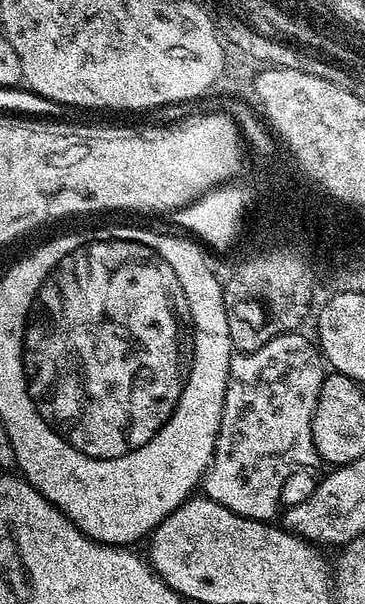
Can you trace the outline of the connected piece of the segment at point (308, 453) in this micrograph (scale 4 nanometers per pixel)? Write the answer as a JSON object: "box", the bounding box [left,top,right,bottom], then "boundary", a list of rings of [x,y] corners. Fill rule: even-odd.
{"box":[202,334,326,520],"boundary":[[[302,334],[280,335],[266,341],[266,345],[258,349],[236,353],[232,357],[220,432],[216,438],[216,452],[212,454],[212,461],[204,473],[202,491],[204,487],[203,494],[207,498],[222,504],[244,519],[275,520],[272,518],[275,515],[277,518],[284,482],[299,467],[312,467],[315,463],[321,462],[314,445],[312,422],[320,390],[324,384],[326,363],[317,344],[313,340],[311,343]]]}

